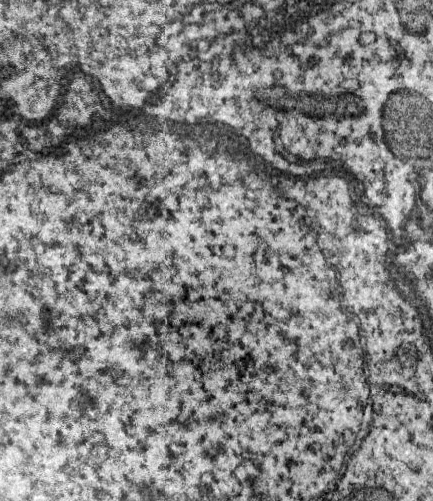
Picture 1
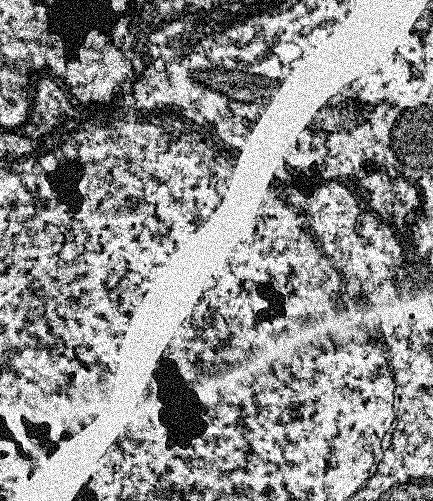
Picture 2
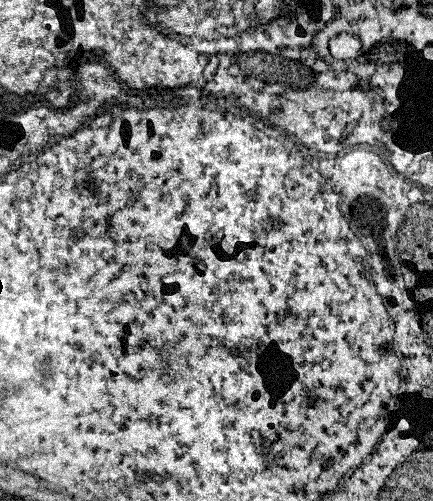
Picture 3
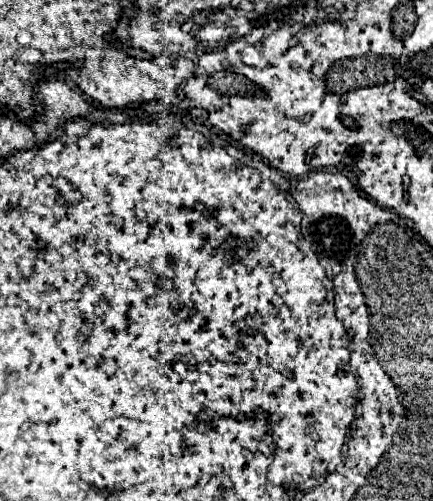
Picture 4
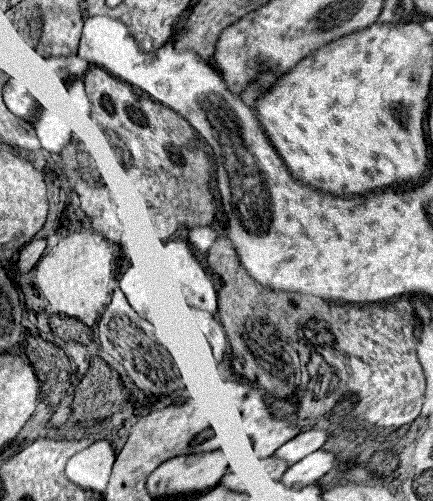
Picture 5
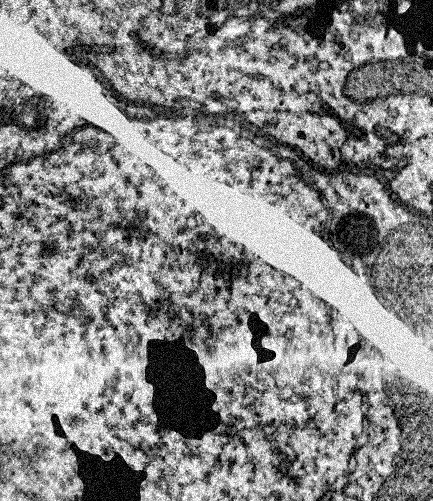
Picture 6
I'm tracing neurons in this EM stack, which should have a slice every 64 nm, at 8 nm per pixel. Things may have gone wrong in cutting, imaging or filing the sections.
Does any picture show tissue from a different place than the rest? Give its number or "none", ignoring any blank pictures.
5

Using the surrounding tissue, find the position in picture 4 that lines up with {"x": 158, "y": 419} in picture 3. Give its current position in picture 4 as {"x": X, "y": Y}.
{"x": 117, "y": 435}

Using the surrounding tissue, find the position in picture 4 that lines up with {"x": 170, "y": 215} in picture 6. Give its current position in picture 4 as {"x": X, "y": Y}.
{"x": 162, "y": 203}

